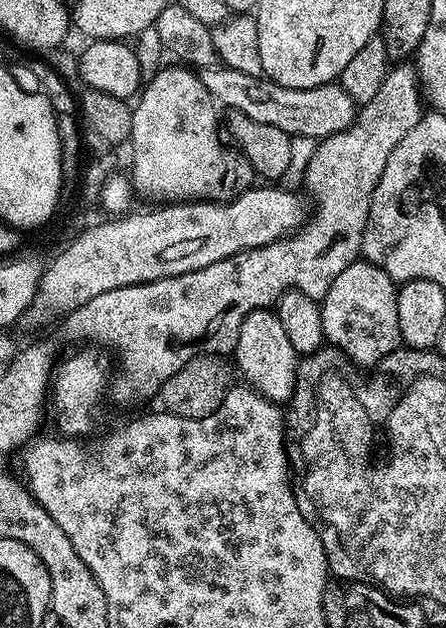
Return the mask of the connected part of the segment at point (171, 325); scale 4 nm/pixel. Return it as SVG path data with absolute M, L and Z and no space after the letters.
M397 64L390 69L389 74L383 80L383 85L379 88L379 93L376 94L369 102L364 103L358 109L356 118L353 119L353 123L348 126L343 132L339 132L335 136L331 136L330 138L320 139L317 143L317 150L314 152L314 155L311 156L310 162L307 164L305 171L303 173L303 179L305 179L305 186L309 189L308 197L311 199L313 197L313 202L317 207L312 207L311 213L308 215L307 221L304 226L301 227L300 230L292 233L287 238L280 238L279 240L275 240L271 244L267 244L266 246L260 246L259 248L251 248L250 250L244 250L243 252L239 252L235 256L227 256L227 260L219 260L215 264L207 264L207 268L199 268L198 270L192 270L191 272L187 272L186 274L180 274L179 276L171 276L170 278L160 278L159 280L155 280L154 282L144 282L143 284L135 284L134 286L128 286L127 288L111 288L111 292L103 292L103 296L95 296L91 300L87 300L87 304L83 304L82 306L76 306L71 313L64 315L63 323L65 322L65 334L69 338L82 338L85 342L102 342L105 347L108 348L115 355L115 362L121 365L121 371L116 371L115 377L111 382L111 398L114 398L117 402L141 402L144 398L149 398L158 393L160 391L162 384L167 381L171 376L175 376L175 372L179 372L179 368L183 368L183 364L187 364L192 360L195 356L199 356L200 354L219 354L222 356L229 356L234 353L237 349L237 341L239 340L239 328L243 324L243 320L250 314L251 312L255 312L256 310L264 310L266 308L272 307L278 300L283 296L283 292L287 292L288 290L298 290L299 292L303 292L307 296L311 296L312 298L316 298L318 300L325 298L327 296L327 288L331 288L331 284L335 284L335 276L339 276L339 272L343 272L343 268L347 268L351 265L351 263L358 261L361 258L361 245L363 244L363 232L367 228L367 216L369 215L369 209L371 208L371 200L373 199L373 193L375 192L375 188L379 184L379 176L383 176L383 168L387 168L387 160L391 157L391 152L395 152L395 144L399 144L399 140L403 140L403 136L407 136L407 132L411 132L411 128L415 128L415 124L419 124L419 120L421 119L423 113L423 107L421 107L421 102L423 106L423 91L419 85L419 79L417 77L417 67L413 64Z

